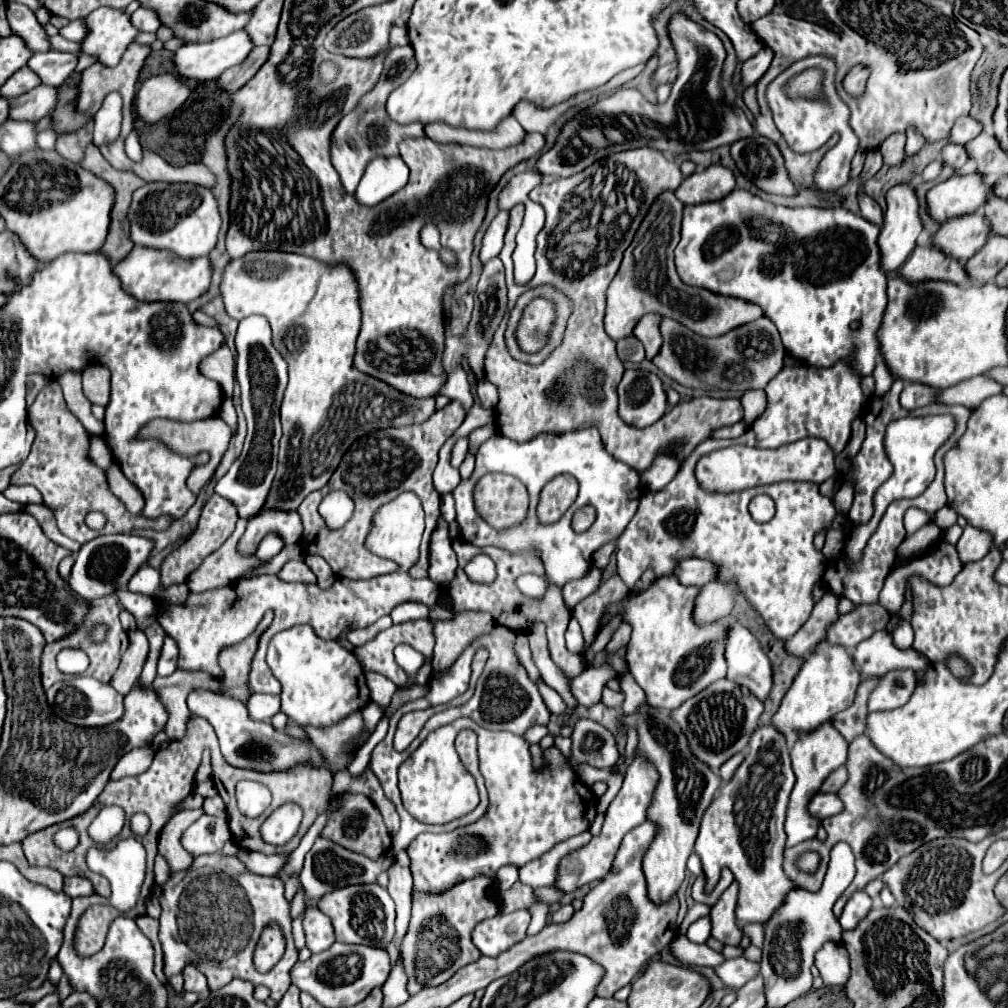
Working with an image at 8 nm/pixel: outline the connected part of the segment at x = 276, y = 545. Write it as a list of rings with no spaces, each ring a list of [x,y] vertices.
[[[268,534],[268,536],[260,542],[256,556],[258,556],[260,560],[270,560],[272,556],[276,556],[276,554],[282,550],[282,546],[284,546],[284,542],[282,542],[276,534]]]

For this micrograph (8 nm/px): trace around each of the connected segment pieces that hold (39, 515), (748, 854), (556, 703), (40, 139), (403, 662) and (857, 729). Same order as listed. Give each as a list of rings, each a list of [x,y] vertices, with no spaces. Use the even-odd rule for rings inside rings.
[[[26,504],[24,510],[38,520],[38,524],[40,524],[42,530],[44,530],[44,534],[46,534],[52,542],[56,542],[56,544],[60,544],[60,546],[64,546],[64,548],[68,548],[68,550],[72,550],[72,552],[78,552],[78,550],[80,550],[80,544],[78,544],[76,540],[70,540],[68,536],[64,536],[64,534],[58,530],[58,526],[56,526],[56,516],[54,516],[52,508],[48,508],[48,506],[44,506],[44,504]]]
[[[762,724],[752,732],[752,738],[748,742],[748,752],[744,754],[744,762],[736,768],[736,774],[728,784],[720,788],[712,804],[702,816],[700,824],[700,834],[696,840],[696,854],[702,860],[702,868],[708,880],[708,890],[718,882],[722,868],[730,868],[734,874],[734,880],[738,882],[738,904],[736,904],[736,920],[740,924],[750,924],[750,922],[766,922],[770,914],[782,904],[784,894],[788,894],[794,884],[784,876],[782,872],[782,848],[786,842],[786,834],[782,832],[784,828],[784,818],[786,818],[786,806],[788,806],[788,796],[794,786],[794,772],[790,766],[790,754],[788,754],[788,742],[784,734],[780,734],[772,724]],[[774,852],[778,852],[778,860],[774,860]]]
[[[538,680],[536,686],[538,686],[538,690],[540,690],[540,694],[542,694],[542,698],[544,698],[544,702],[552,714],[564,714],[566,712],[566,704],[558,692],[554,692],[544,680]]]
[[[48,117],[42,118],[41,120],[39,120],[36,123],[36,131],[37,131],[37,136],[36,136],[36,148],[40,148],[40,150],[54,150],[54,144],[56,144],[56,138],[58,138],[58,134],[56,134],[56,132],[54,132],[54,130],[52,130],[52,128],[45,126],[45,124],[43,125],[43,119],[47,119],[49,120]]]
[[[400,644],[400,646],[396,648],[396,662],[402,666],[402,670],[404,670],[406,676],[408,676],[408,684],[398,686],[398,690],[410,690],[410,688],[414,688],[416,682],[412,682],[412,680],[416,680],[416,674],[418,674],[418,670],[420,670],[420,666],[424,666],[424,662],[426,662],[424,656],[422,656],[420,652],[412,650],[410,646]]]
[[[872,678],[872,680],[864,680],[858,688],[858,694],[856,694],[856,700],[850,708],[842,710],[840,714],[836,714],[832,718],[832,724],[834,728],[850,742],[852,738],[856,738],[858,734],[864,734],[866,732],[866,714],[868,714],[868,696],[870,692],[876,688],[878,684],[878,678]]]

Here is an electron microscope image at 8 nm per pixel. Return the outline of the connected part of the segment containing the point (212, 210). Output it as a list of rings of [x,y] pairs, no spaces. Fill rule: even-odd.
[[[148,182],[140,190],[134,190],[128,208],[130,238],[134,246],[168,250],[180,258],[192,260],[206,256],[214,246],[220,230],[218,204],[206,186],[196,184],[166,184]]]

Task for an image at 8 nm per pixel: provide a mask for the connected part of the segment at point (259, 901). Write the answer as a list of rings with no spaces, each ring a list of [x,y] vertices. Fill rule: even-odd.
[[[222,854],[198,856],[198,858],[194,858],[194,864],[190,866],[190,870],[174,874],[164,884],[160,904],[162,904],[160,942],[162,942],[162,950],[164,950],[164,974],[176,992],[182,992],[184,966],[192,964],[208,978],[210,990],[220,990],[220,986],[226,986],[234,978],[240,978],[240,980],[252,982],[254,986],[258,986],[258,984],[266,986],[270,990],[270,998],[276,1004],[282,1000],[282,996],[286,994],[286,990],[290,986],[290,968],[298,960],[298,950],[294,948],[292,934],[290,934],[290,922],[292,922],[290,904],[284,898],[284,884],[278,878],[250,874],[236,856],[228,856],[228,858],[224,858]],[[268,922],[280,924],[280,928],[286,936],[286,950],[284,950],[284,958],[280,958],[280,962],[268,974],[260,974],[252,964],[252,954],[254,954],[254,948],[262,934],[262,928],[266,928]]]

